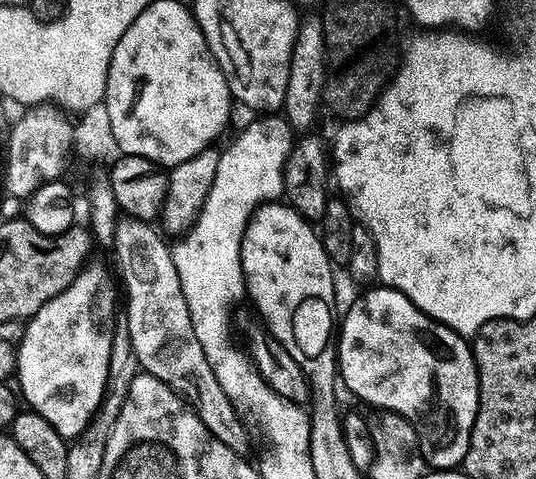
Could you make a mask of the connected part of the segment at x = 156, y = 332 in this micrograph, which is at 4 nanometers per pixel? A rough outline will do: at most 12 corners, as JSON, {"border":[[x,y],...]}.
{"border":[[118,219],[141,369],[240,456],[250,432],[194,336],[172,248]]}

